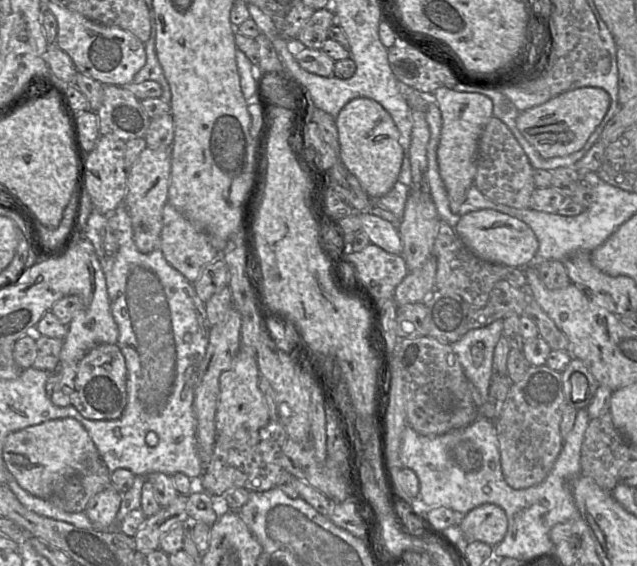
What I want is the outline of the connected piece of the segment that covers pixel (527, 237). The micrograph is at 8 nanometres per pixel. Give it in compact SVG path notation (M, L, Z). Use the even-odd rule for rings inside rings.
M495 210L468 212L459 219L455 230L474 255L494 264L524 268L535 260L539 249L534 231L525 222Z

